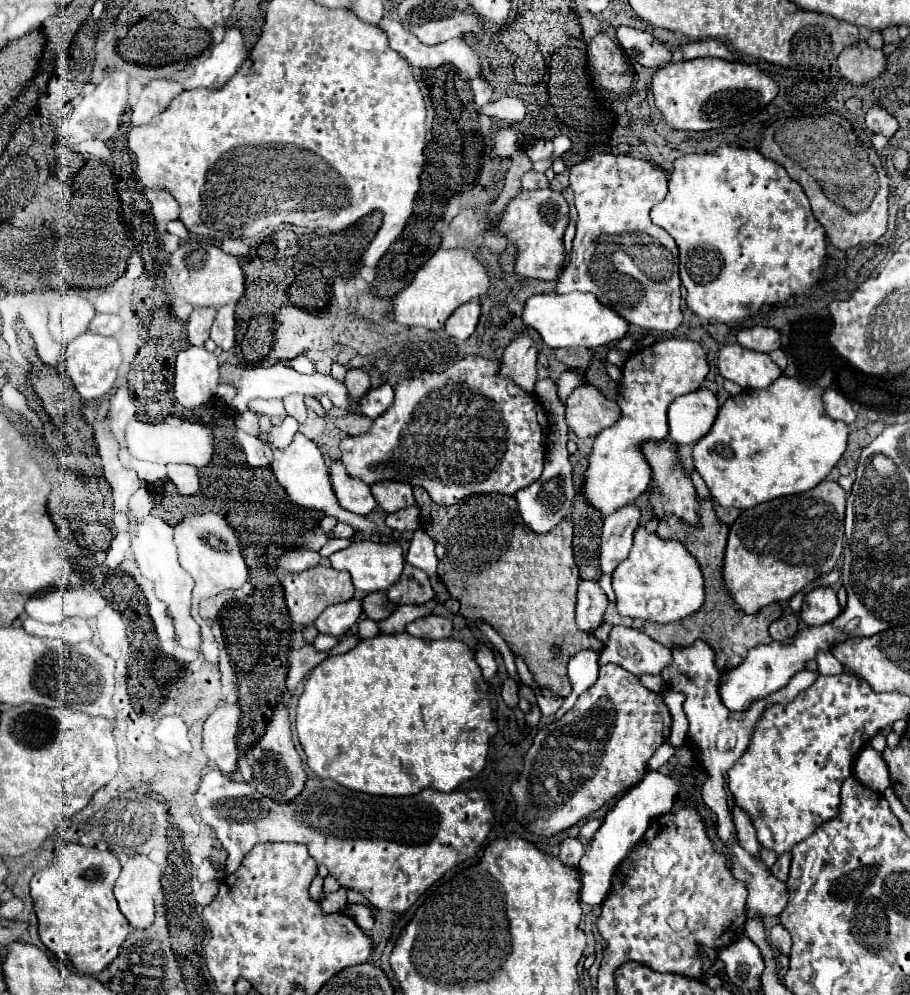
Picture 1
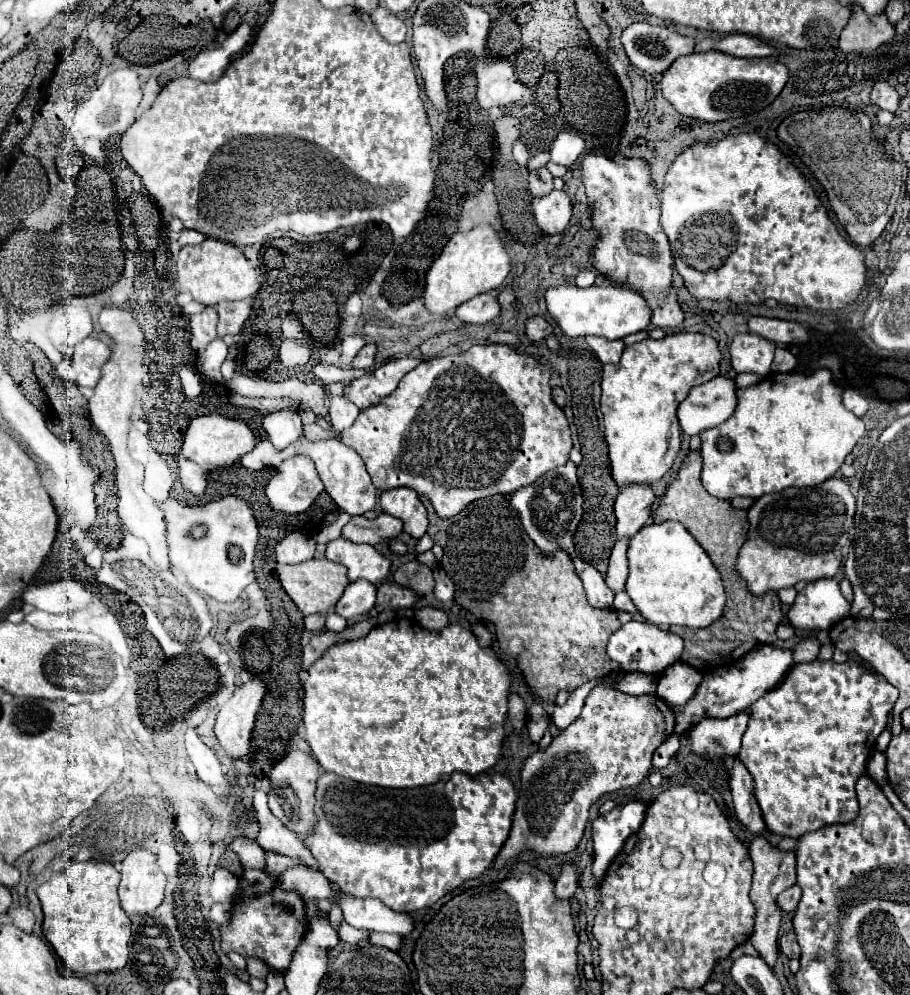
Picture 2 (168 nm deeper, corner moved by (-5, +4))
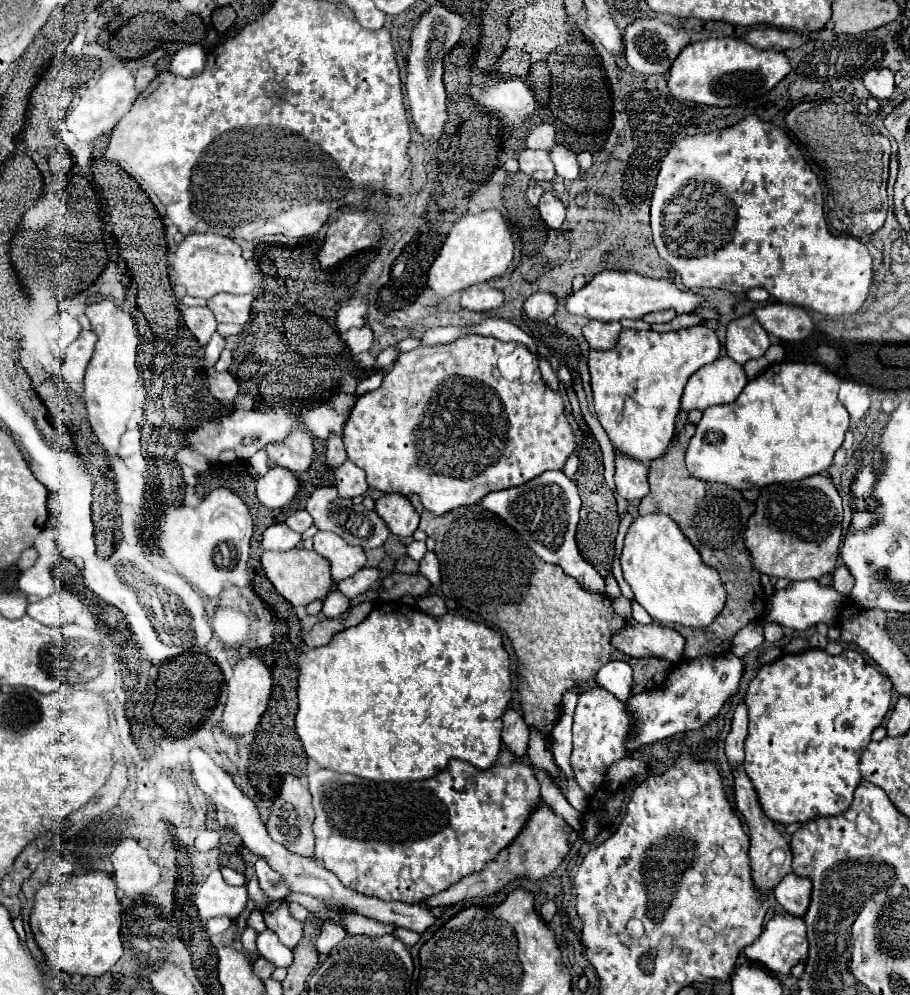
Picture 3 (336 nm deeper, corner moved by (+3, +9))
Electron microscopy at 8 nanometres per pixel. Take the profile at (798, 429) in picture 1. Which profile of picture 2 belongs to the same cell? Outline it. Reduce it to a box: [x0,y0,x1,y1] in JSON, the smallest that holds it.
[700,369,864,499]

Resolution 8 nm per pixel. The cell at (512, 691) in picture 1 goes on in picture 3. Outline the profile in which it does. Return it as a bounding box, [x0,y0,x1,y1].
[502,708,528,756]

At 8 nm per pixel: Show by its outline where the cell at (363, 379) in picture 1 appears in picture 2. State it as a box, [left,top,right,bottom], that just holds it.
[352,343,376,369]

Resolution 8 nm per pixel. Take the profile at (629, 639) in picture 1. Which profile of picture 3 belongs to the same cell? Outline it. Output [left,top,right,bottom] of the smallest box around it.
[610,620,684,664]

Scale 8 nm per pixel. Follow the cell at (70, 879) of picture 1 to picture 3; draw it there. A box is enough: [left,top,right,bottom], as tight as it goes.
[30,872,122,976]

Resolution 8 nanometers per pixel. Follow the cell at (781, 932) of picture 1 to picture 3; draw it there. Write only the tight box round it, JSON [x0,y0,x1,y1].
[744,914,808,974]

